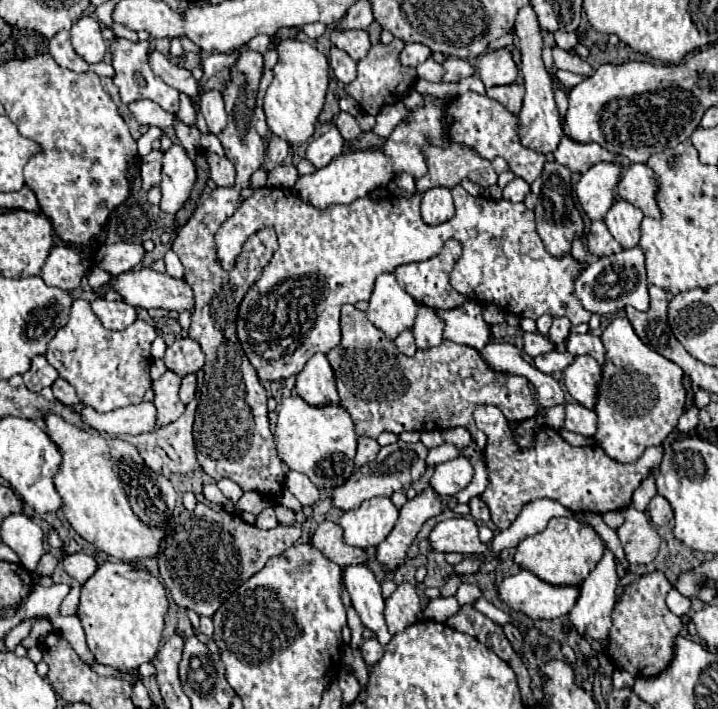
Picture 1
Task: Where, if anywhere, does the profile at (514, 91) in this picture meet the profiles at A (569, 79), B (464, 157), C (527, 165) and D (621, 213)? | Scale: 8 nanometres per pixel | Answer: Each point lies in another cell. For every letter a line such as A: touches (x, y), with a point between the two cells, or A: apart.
A: apart
B: apart
C: touches (501, 105)
D: apart

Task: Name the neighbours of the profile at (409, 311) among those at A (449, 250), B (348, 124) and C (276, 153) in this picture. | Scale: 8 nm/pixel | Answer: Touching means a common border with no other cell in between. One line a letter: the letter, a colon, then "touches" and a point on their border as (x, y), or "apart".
A: touches (405, 290)
B: apart
C: apart

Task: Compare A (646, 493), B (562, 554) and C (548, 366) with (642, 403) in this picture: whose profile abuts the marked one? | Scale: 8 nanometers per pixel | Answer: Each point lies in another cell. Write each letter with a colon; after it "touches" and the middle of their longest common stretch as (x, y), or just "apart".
A: apart
B: apart
C: apart

